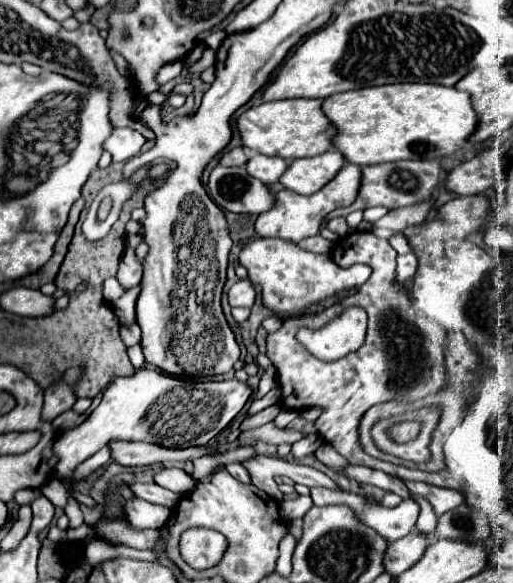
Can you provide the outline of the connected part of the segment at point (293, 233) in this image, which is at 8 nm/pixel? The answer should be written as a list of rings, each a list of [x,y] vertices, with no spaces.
[[[345,164],[339,174],[333,178],[333,182],[329,182],[325,188],[321,188],[319,192],[311,194],[311,196],[301,196],[293,190],[279,190],[277,192],[277,202],[269,212],[263,212],[257,222],[255,222],[255,230],[259,236],[265,238],[283,238],[289,242],[299,242],[307,236],[315,236],[319,232],[319,226],[323,224],[325,216],[341,206],[351,206],[357,198],[357,190],[361,186],[361,166],[353,166],[353,164]]]

